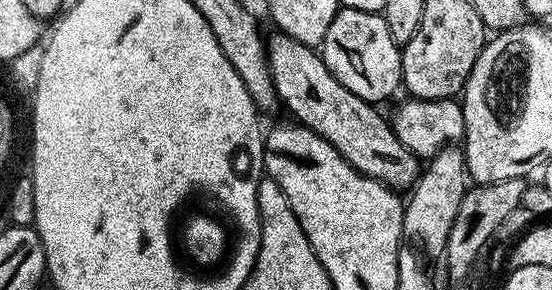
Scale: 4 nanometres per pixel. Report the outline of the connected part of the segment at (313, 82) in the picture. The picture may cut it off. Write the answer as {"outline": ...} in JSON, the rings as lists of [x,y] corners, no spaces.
{"outline":[[[274,33],[274,36],[269,36],[266,39],[266,56],[270,59],[270,72],[272,73],[274,88],[278,94],[278,102],[283,108],[287,107],[295,115],[291,116],[301,126],[312,129],[320,137],[328,140],[362,175],[372,177],[376,181],[385,183],[386,186],[395,189],[403,189],[402,187],[406,187],[405,189],[413,188],[420,174],[418,156],[413,155],[398,140],[387,116],[385,119],[378,112],[381,110],[375,104],[356,97],[356,93],[344,89],[344,85],[340,85],[340,81],[336,81],[336,77],[328,69],[328,65],[324,65],[321,54],[315,48],[306,47],[300,41],[296,41],[287,35]]]}

